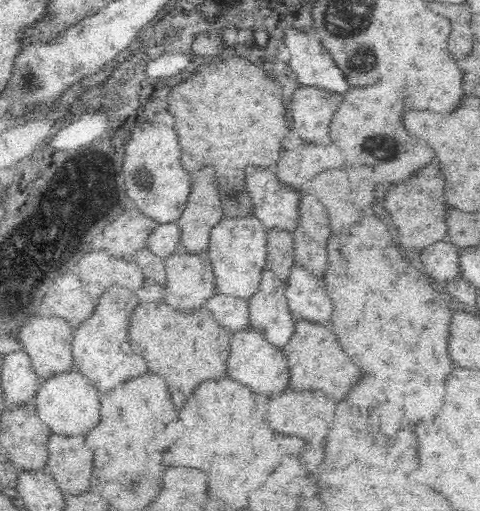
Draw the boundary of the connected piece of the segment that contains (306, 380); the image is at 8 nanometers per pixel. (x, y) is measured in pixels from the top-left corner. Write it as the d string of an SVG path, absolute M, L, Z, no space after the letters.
M303 318L295 319L293 336L288 337L287 344L281 349L287 358L289 370L291 368L295 370L289 384L293 384L297 390L313 388L313 390L329 392L335 398L341 398L349 390L351 382L359 378L359 368L341 350L335 334L327 326L321 326Z

